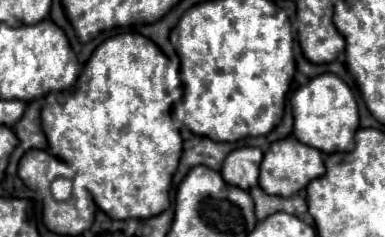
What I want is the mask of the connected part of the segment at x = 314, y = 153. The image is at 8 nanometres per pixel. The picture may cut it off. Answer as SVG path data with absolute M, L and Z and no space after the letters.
M294 136L276 140L270 144L270 148L264 154L264 160L260 164L260 188L266 194L276 194L276 196L292 196L296 192L300 192L302 188L308 186L310 180L314 180L316 176L324 174L324 160L322 160L322 152L308 146L308 144L300 144L300 140L296 140Z

